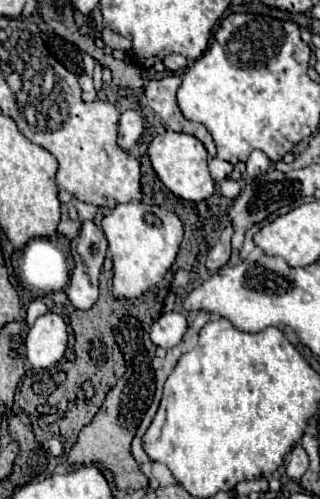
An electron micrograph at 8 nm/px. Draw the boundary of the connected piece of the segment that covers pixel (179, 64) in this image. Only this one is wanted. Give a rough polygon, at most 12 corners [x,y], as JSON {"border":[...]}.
{"border":[[170,54],[164,62],[168,72],[182,72],[188,60],[182,54]]}

